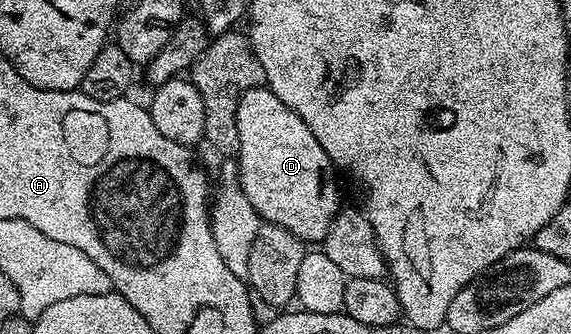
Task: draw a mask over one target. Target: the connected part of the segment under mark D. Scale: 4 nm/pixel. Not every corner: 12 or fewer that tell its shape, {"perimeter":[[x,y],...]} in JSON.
{"perimeter":[[268,86],[237,101],[242,192],[320,244],[342,210],[315,133]]}

